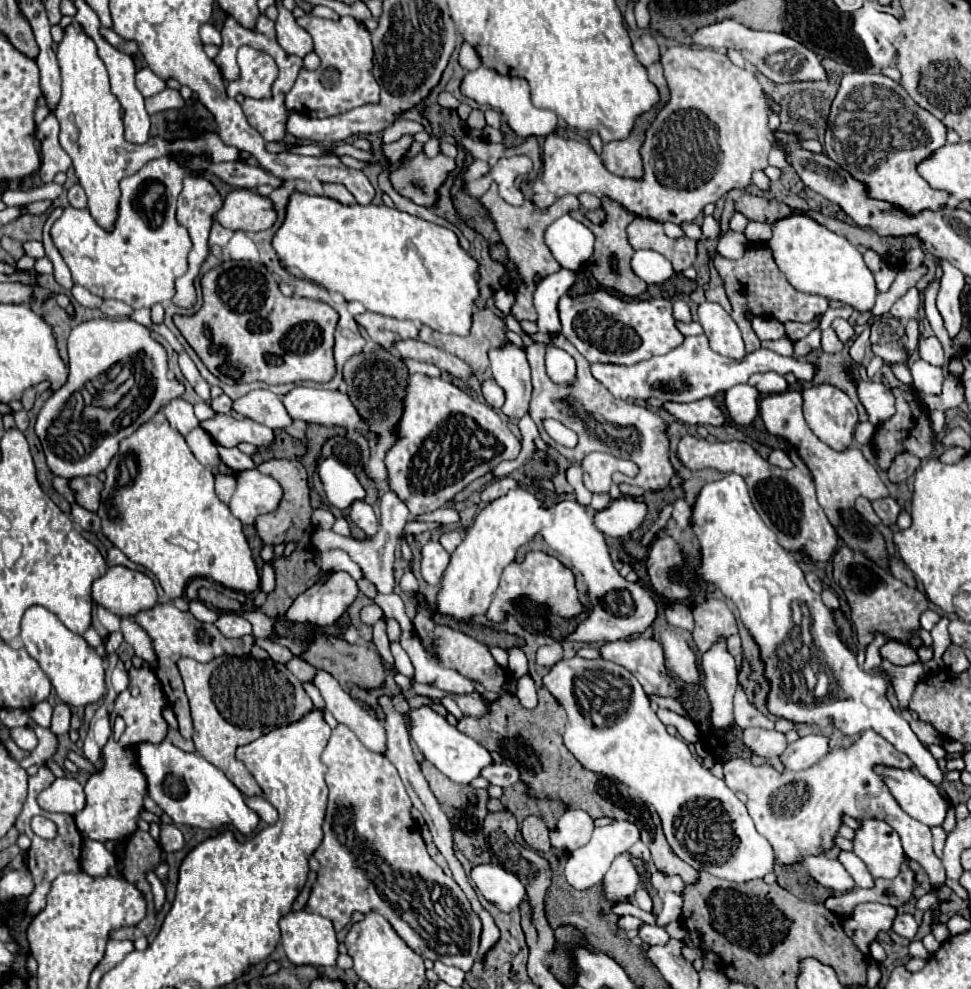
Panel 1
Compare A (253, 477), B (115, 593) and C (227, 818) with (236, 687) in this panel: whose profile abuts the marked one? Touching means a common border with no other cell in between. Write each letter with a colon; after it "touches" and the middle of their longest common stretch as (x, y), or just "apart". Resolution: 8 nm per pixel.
A: apart
B: apart
C: touches (222, 773)

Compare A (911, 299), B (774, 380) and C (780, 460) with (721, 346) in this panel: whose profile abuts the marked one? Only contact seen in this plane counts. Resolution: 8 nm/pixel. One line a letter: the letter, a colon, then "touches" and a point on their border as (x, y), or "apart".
A: apart
B: apart
C: apart

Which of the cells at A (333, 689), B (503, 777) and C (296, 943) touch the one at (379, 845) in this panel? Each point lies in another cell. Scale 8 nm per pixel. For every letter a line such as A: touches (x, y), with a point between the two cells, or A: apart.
A: touches (360, 739)
B: apart
C: touches (324, 917)

